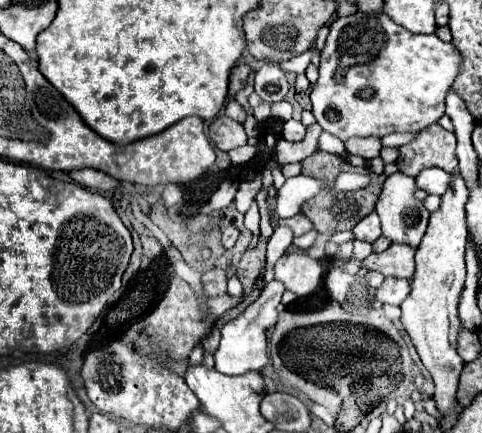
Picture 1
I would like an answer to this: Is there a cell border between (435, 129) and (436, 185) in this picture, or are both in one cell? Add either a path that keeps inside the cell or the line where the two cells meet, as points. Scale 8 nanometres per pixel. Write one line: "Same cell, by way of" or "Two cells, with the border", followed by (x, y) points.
Two cells, with the border (415, 177), (418, 177), (420, 175), (420, 172), (423, 172), (424, 170), (430, 168), (441, 168), (443, 171), (449, 172), (451, 175)

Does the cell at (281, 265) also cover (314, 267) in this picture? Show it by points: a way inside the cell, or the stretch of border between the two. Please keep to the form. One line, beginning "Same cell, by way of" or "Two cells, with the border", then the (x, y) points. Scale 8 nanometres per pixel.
Same cell, by way of (296, 265)

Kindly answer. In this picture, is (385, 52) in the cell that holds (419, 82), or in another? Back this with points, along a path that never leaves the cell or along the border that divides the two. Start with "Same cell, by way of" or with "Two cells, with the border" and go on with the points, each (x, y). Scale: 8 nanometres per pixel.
Same cell, by way of (396, 73)

